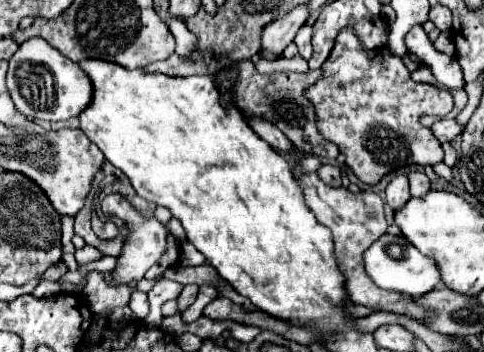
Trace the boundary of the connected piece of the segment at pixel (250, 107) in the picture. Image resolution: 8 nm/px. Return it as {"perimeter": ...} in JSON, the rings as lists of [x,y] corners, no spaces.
{"perimeter":[[[243,60],[237,64],[239,70],[239,78],[235,84],[235,102],[239,106],[239,110],[247,116],[259,116],[263,120],[269,120],[271,124],[275,124],[297,148],[301,148],[307,154],[315,154],[327,160],[335,160],[339,150],[335,144],[327,142],[319,130],[317,130],[317,116],[315,116],[315,108],[311,106],[311,102],[303,96],[303,92],[313,86],[322,76],[321,68],[309,70],[306,73],[298,74],[291,71],[280,71],[275,74],[259,74],[253,66],[251,60]]]}

